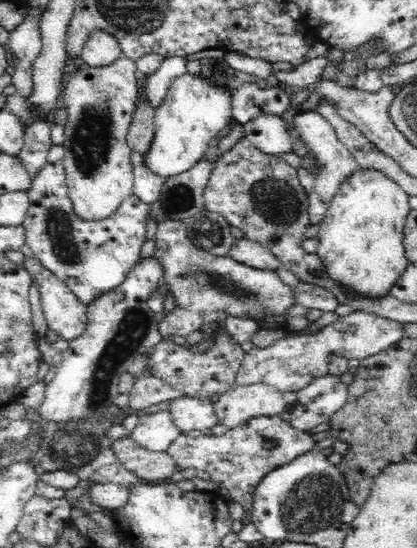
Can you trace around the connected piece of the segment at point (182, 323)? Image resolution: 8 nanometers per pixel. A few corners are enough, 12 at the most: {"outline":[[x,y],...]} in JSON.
{"outline":[[163,220],[154,257],[187,337],[228,317],[284,315],[294,288],[195,246]]}

